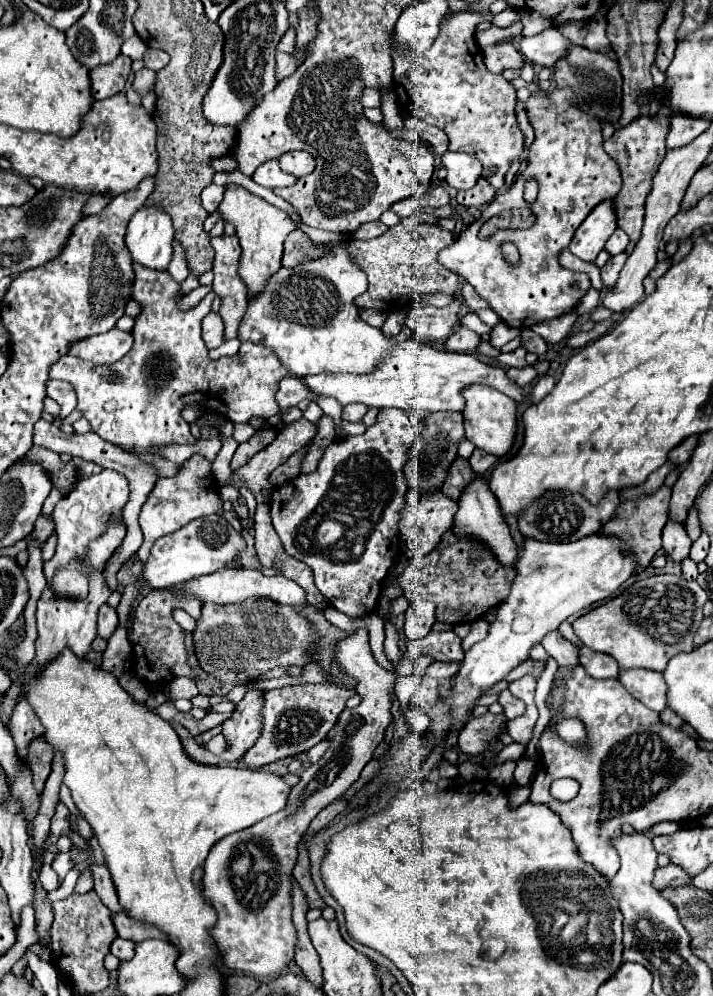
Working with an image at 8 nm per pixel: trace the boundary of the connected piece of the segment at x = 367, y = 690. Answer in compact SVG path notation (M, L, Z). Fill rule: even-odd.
M357 629L351 635L337 639L333 653L339 669L357 681L355 693L361 697L361 705L343 711L329 733L331 747L315 765L299 775L301 779L291 787L285 809L261 819L245 831L231 833L217 841L203 867L203 895L219 913L219 921L211 935L223 951L223 963L231 971L251 973L257 979L281 975L295 957L297 929L291 919L291 879L303 833L321 809L341 797L359 779L359 773L373 757L375 747L381 743L385 729L393 719L391 701L397 673L377 663L369 647L367 631Z

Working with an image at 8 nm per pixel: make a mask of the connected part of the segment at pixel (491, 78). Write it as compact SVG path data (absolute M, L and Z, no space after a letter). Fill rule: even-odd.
M457 11L451 19L441 23L441 33L427 53L411 51L409 55L401 55L401 57L393 53L395 83L401 87L405 83L405 91L411 95L411 99L417 105L417 111L413 111L417 117L421 117L429 125L437 125L439 129L443 129L449 135L449 151L463 151L463 153L477 157L483 165L483 177L493 187L503 187L505 173L511 167L511 159L521 157L525 151L525 135L517 127L515 87L509 81L505 81L503 75L489 73L483 63L483 53L477 51L479 49L479 45L475 41L477 21L483 21L481 13Z

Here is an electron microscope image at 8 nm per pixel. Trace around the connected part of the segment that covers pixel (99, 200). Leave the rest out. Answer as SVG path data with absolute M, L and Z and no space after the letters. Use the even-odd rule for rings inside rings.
M95 195L93 199L87 201L83 213L85 213L85 215L95 215L95 213L99 213L107 203L109 203L109 195Z

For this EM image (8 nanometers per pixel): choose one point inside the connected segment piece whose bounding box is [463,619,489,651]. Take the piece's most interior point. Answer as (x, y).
(479, 628)

